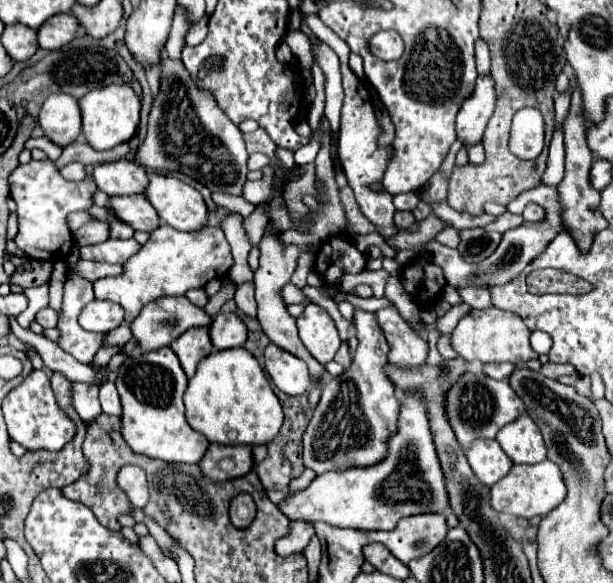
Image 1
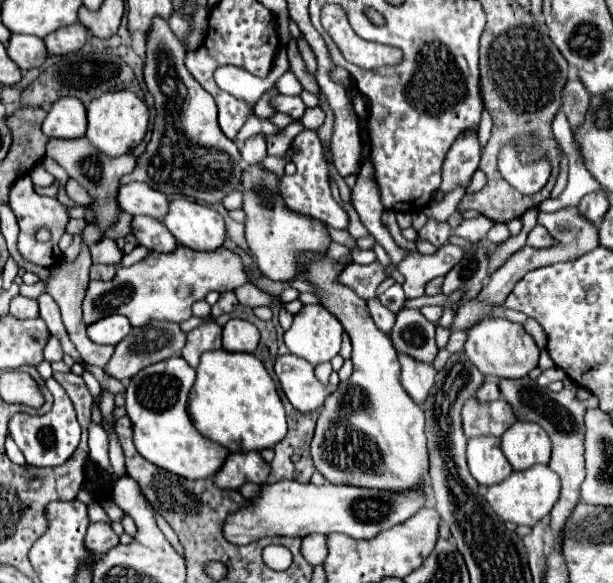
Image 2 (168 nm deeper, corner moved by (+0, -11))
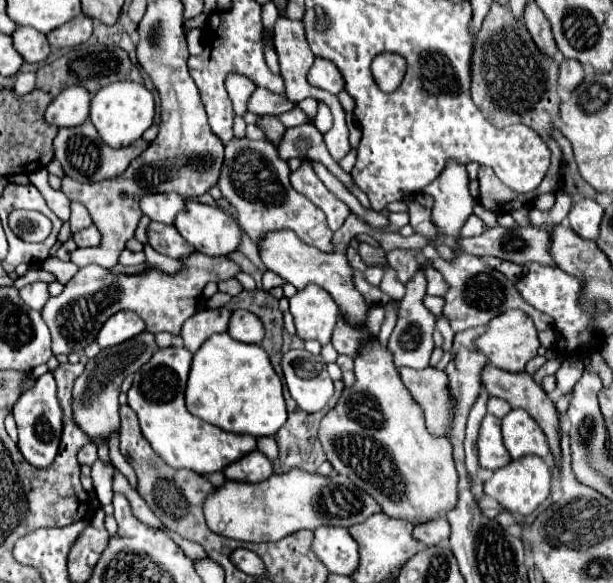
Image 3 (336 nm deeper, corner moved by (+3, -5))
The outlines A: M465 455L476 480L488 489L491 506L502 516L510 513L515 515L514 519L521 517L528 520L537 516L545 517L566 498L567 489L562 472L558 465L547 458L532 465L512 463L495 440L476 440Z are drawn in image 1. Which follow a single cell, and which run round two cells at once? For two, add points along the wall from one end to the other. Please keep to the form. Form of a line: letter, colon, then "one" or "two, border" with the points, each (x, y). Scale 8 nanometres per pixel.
A: two, border (514, 463), (509, 471), (488, 489)

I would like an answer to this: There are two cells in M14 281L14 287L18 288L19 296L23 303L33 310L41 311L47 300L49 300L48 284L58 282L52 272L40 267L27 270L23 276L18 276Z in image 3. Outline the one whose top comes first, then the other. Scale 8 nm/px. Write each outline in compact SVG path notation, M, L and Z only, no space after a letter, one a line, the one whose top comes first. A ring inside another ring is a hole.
M36 267L32 270L27 270L26 274L23 276L18 276L17 280L14 281L14 287L21 289L24 286L29 285L29 283L34 282L43 282L48 284L52 284L52 282L58 282L58 279L52 272L47 272L47 270L42 269L40 267Z
M43 282L29 283L29 285L18 289L23 303L33 310L41 311L47 300L49 300L48 285Z

